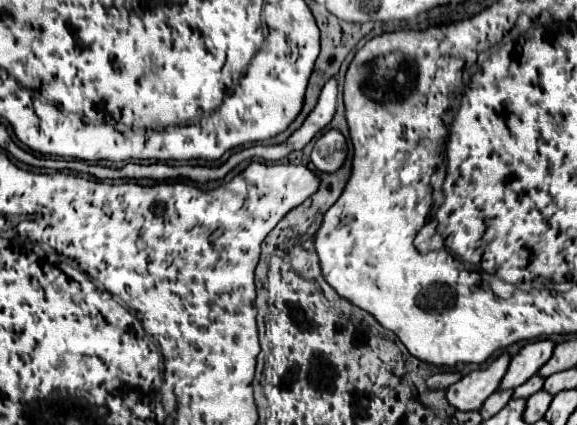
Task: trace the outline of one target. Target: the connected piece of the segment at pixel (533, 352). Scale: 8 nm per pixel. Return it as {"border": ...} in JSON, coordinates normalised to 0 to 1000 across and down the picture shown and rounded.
{"border":[[[931,800],[910,809],[882,856],[879,880],[868,894],[865,913],[896,913],[899,904],[913,899],[924,880],[934,875],[934,866],[955,842],[962,809],[955,800]]]}

